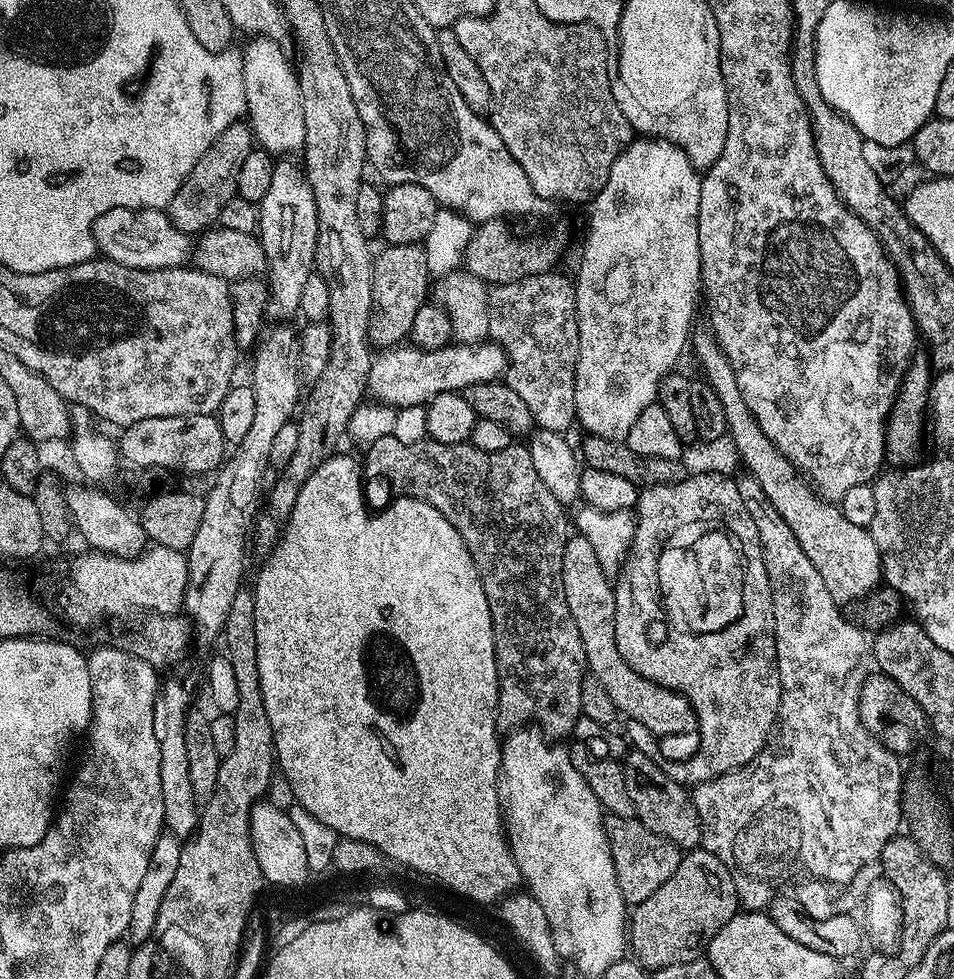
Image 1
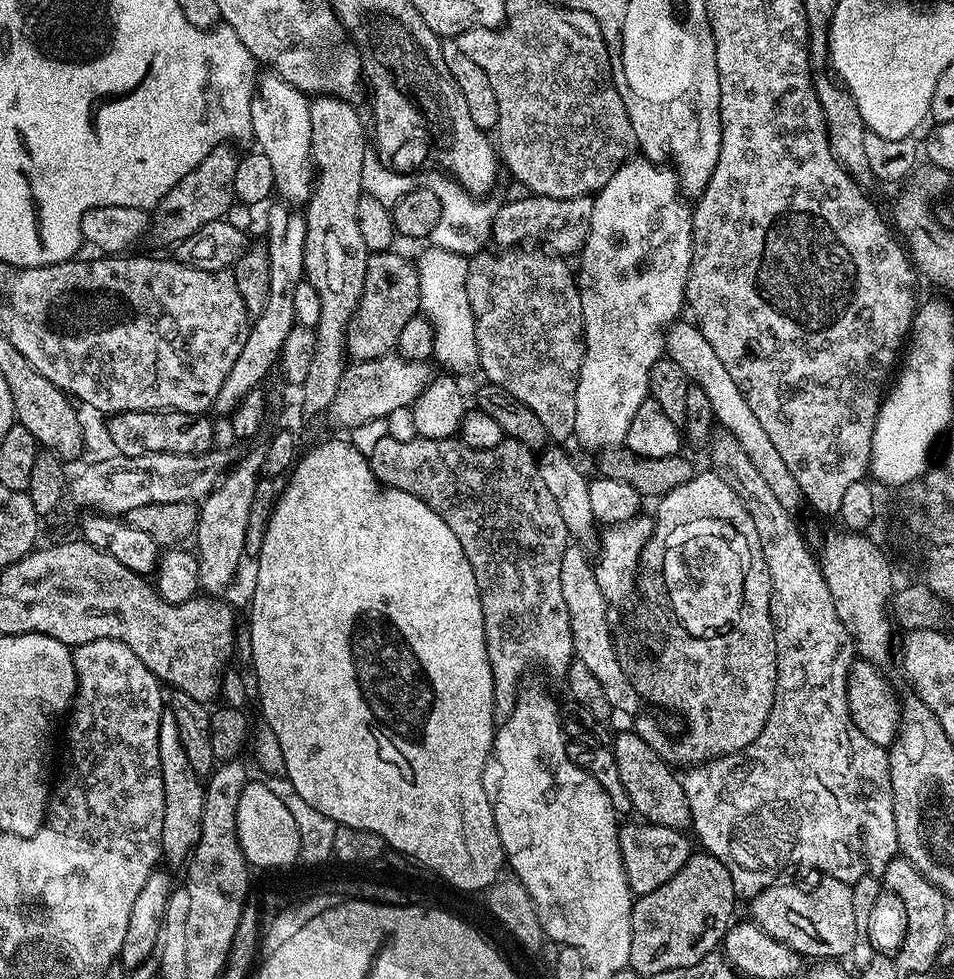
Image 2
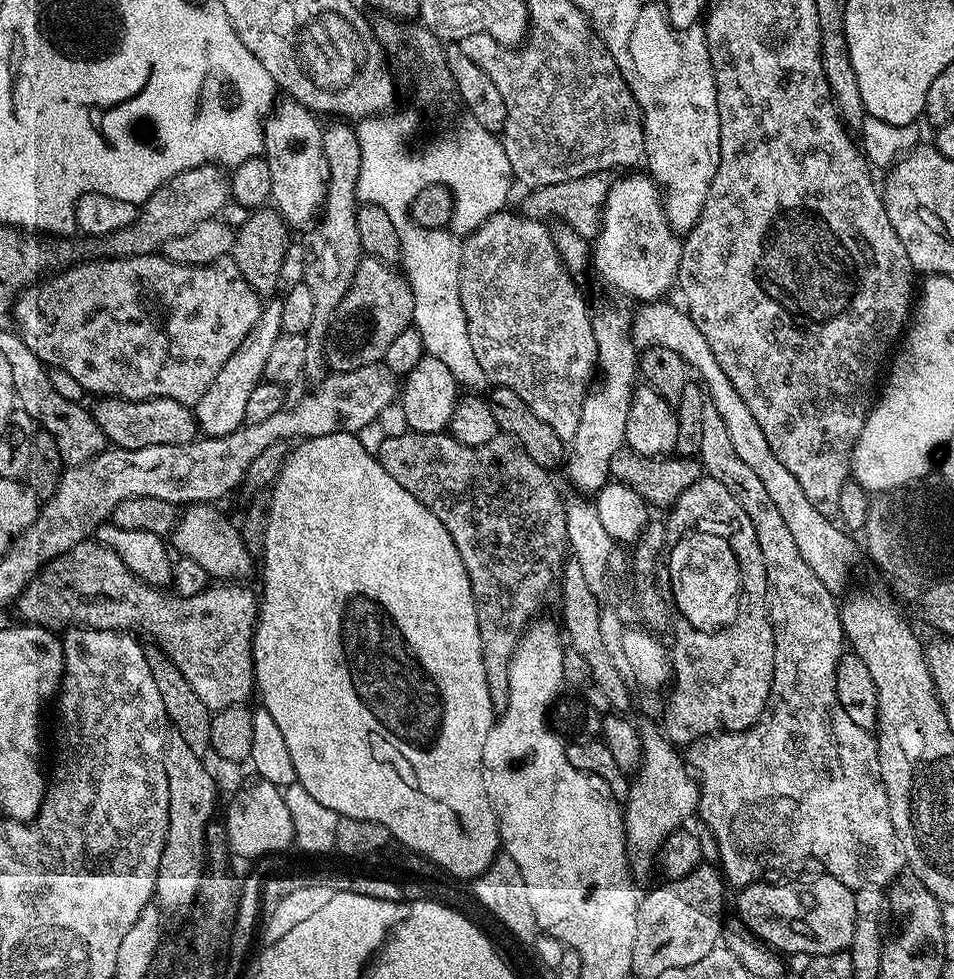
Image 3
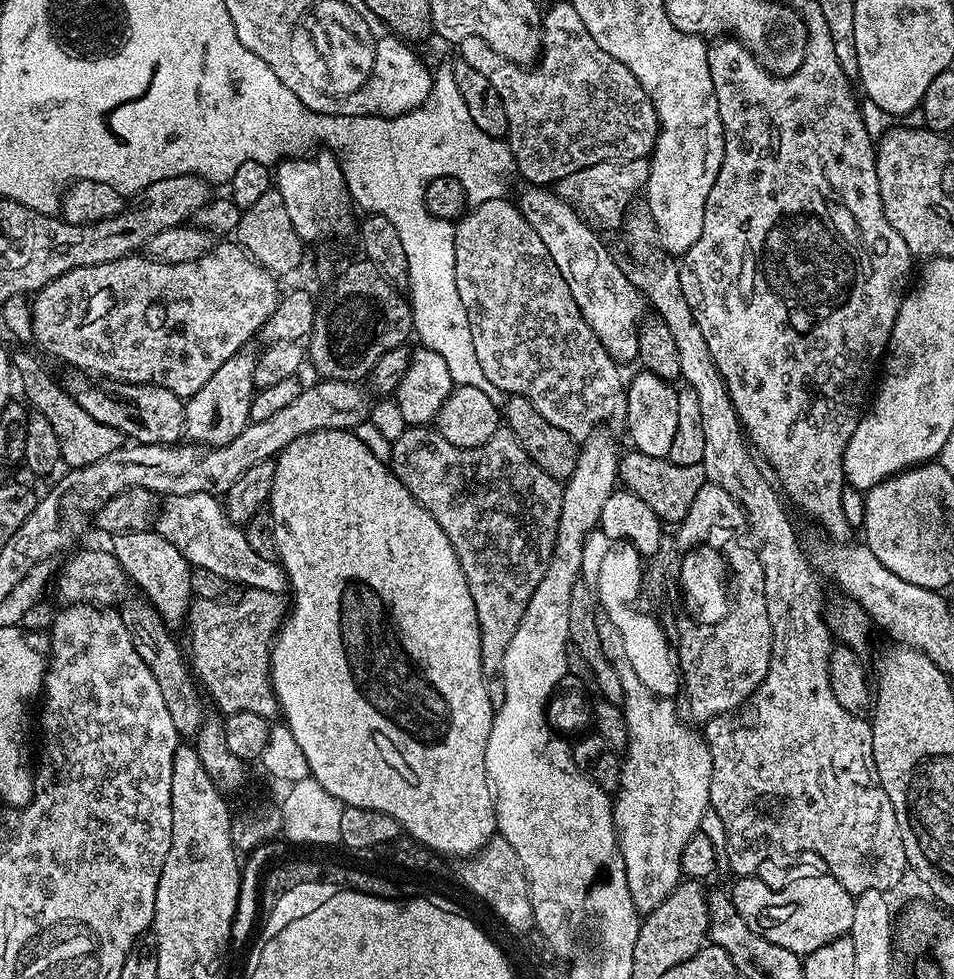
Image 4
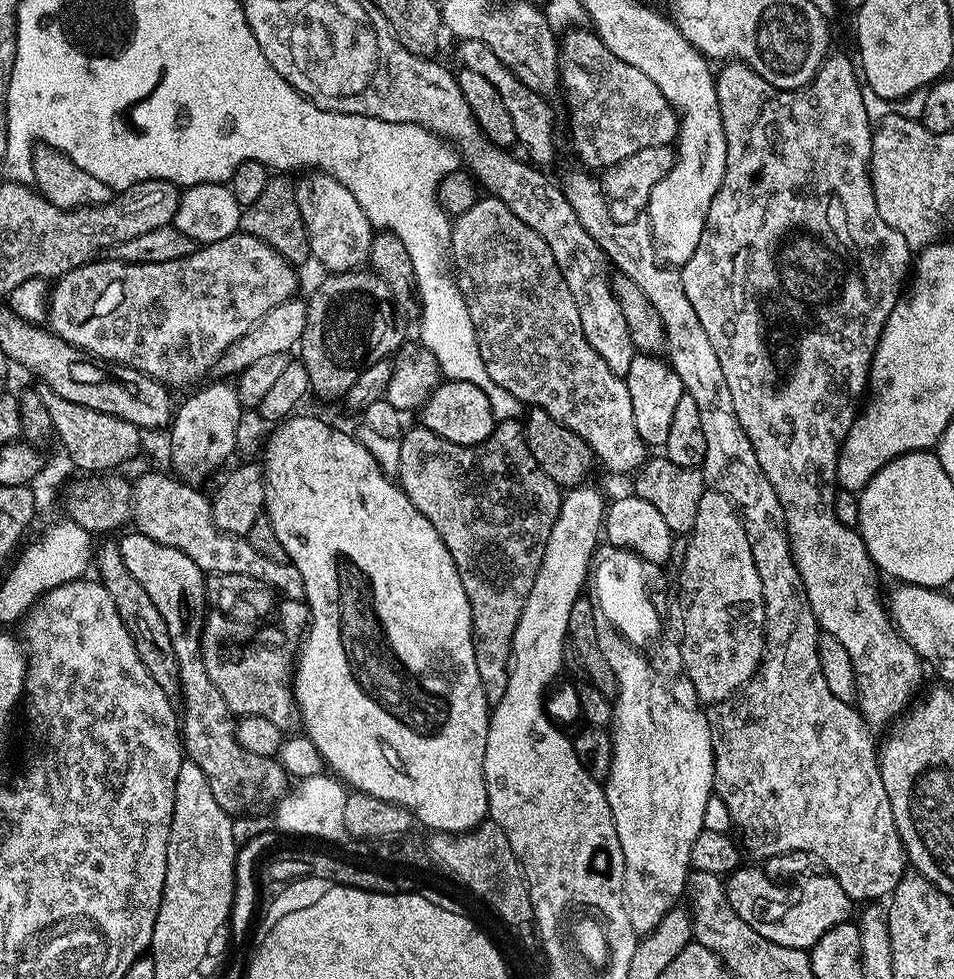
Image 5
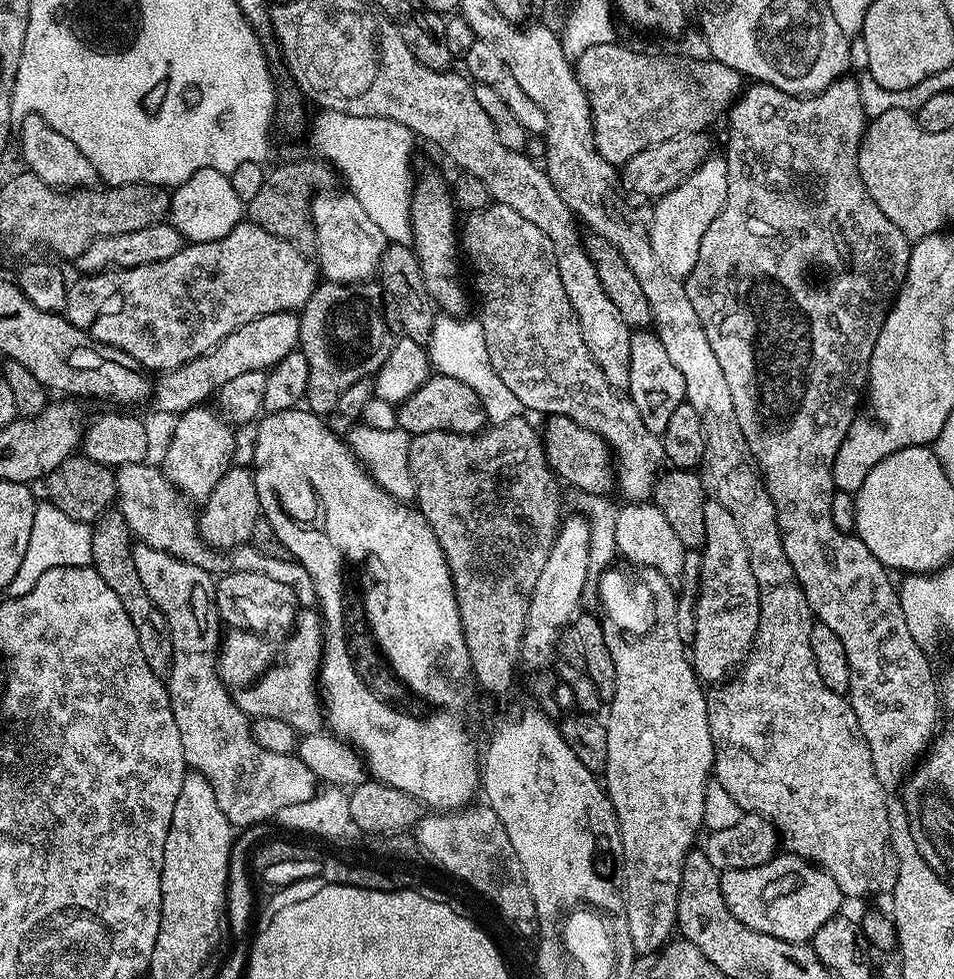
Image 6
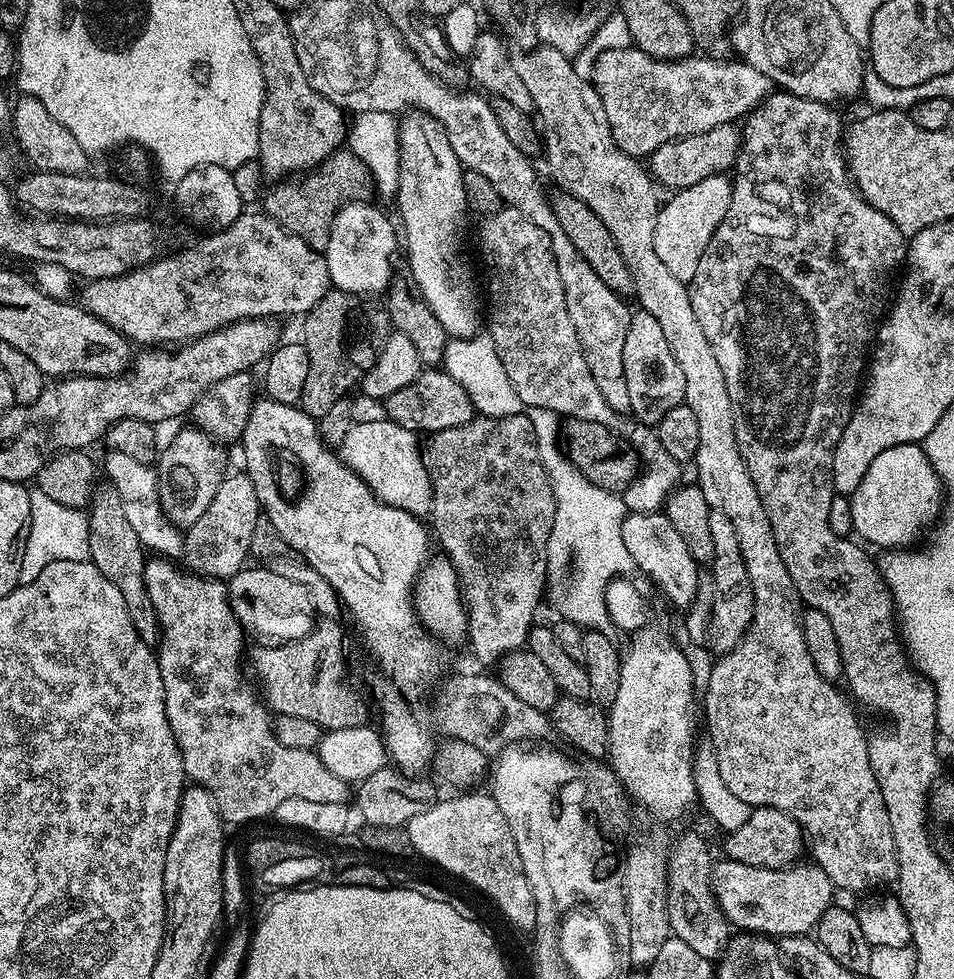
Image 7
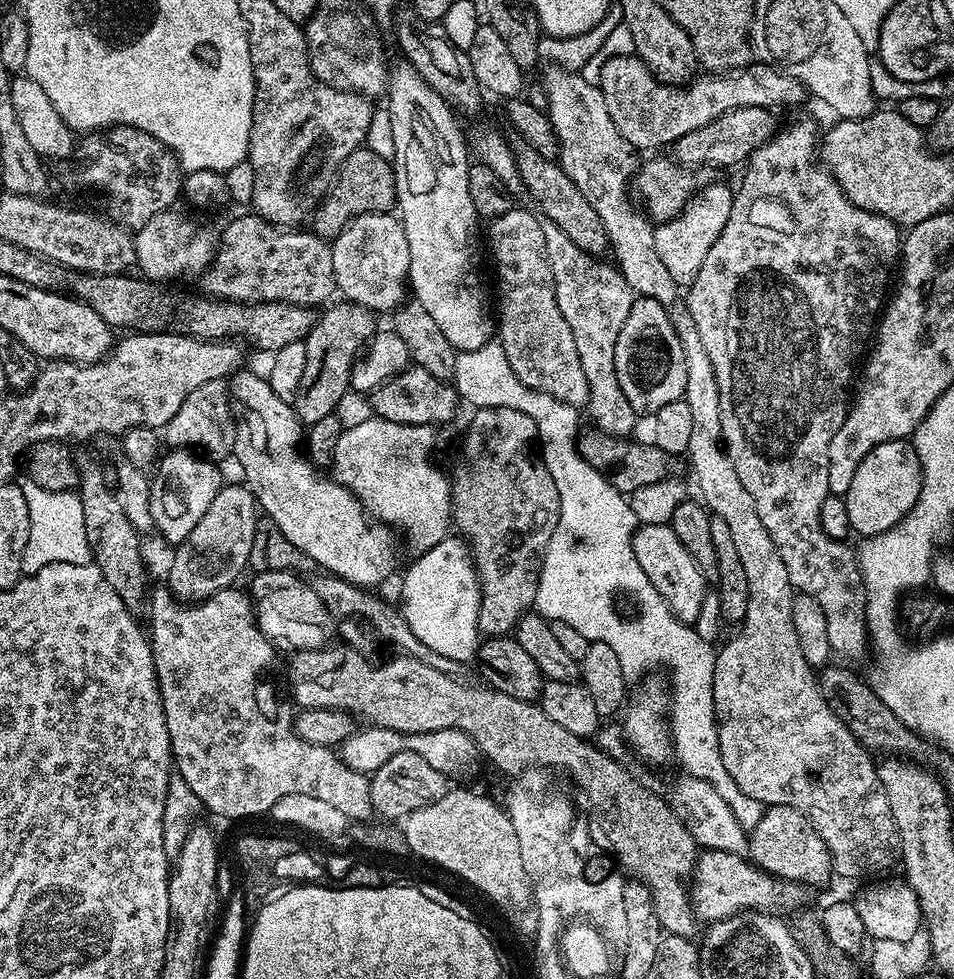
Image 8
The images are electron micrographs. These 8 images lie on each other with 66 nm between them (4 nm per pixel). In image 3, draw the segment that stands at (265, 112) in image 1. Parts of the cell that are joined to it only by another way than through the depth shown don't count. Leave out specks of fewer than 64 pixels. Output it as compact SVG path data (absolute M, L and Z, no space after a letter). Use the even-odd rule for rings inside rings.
M287 102L272 117L263 121L264 150L270 166L271 203L289 225L313 223L318 206L323 205L328 189L328 167L323 151L316 148L300 148L307 140L321 135L321 125L316 125L317 117L304 105Z

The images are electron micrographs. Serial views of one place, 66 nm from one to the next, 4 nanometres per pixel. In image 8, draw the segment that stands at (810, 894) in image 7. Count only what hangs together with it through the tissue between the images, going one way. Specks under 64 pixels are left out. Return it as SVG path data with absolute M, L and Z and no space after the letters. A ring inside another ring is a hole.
M709 848L696 857L696 868L690 877L692 910L702 922L724 920L739 912L770 912L784 914L792 900L800 896L801 889L795 883L785 882L757 868L751 859L730 854L726 850Z

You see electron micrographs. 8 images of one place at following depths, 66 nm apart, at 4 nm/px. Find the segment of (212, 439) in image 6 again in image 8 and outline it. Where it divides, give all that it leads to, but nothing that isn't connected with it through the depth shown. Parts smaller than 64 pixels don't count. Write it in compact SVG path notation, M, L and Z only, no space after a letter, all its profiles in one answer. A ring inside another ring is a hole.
M186 448L168 450L160 456L160 469L157 470L156 477L151 477L148 485L150 518L152 528L160 531L161 538L169 546L181 544L190 530L198 526L198 521L202 519L202 514L206 514L210 502L214 502L214 494L218 494L222 479L220 480L219 470L211 463L215 464L211 459Z

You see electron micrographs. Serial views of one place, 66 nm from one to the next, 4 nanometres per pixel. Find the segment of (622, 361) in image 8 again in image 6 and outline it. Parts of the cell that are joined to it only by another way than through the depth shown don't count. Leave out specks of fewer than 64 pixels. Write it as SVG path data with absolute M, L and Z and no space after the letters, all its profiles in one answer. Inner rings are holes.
M633 331L630 338L630 382L626 394L632 399L634 406L638 406L638 414L642 414L642 422L646 422L646 430L650 430L650 434L663 437L674 410L678 410L678 406L685 403L685 390L686 382L678 366L670 362L666 346L662 346L655 331Z

